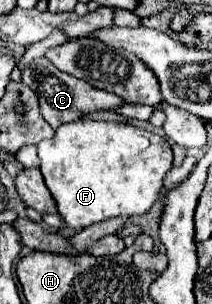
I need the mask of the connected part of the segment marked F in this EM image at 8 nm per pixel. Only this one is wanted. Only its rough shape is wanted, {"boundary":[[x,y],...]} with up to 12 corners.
{"boundary":[[65,123],[37,147],[71,229],[145,215],[173,167],[165,137]]}

